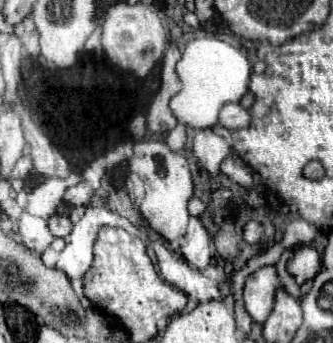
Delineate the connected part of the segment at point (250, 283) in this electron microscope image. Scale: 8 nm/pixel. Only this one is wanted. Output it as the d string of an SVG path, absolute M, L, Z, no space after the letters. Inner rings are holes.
M273 265L261 267L259 271L251 273L245 281L245 309L257 323L265 323L269 313L273 311L273 301L277 289L281 289L281 281L277 269Z

